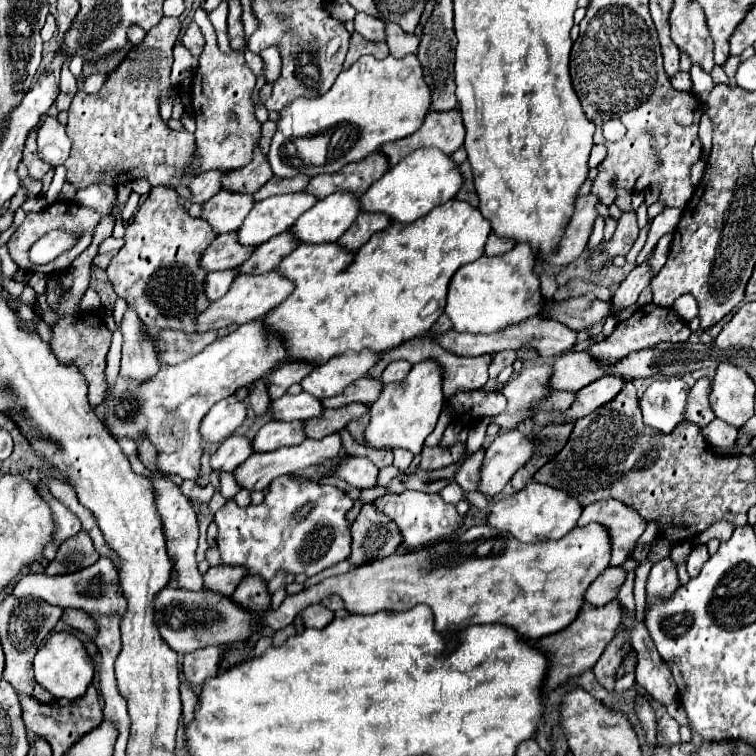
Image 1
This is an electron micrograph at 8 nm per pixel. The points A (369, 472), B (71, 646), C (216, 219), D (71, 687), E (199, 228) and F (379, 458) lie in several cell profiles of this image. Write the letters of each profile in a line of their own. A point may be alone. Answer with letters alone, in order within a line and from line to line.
A
B D
C
E
F

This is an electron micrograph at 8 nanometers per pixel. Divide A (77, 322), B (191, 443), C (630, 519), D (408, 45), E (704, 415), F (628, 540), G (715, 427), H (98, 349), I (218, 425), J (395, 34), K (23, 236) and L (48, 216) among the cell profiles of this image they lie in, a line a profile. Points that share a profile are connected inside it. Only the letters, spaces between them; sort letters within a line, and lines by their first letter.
A H
B
C F
D J
E
G
I
K L

